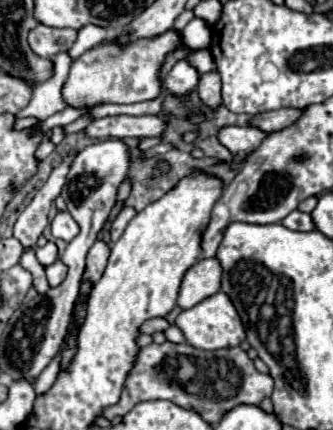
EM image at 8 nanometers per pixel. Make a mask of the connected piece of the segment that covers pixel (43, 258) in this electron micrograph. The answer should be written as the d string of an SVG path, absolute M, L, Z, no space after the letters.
M46 243L46 247L38 247L36 249L36 259L38 259L38 263L40 265L52 265L54 261L56 261L56 255L58 255L58 249L56 249L56 245L54 243Z

